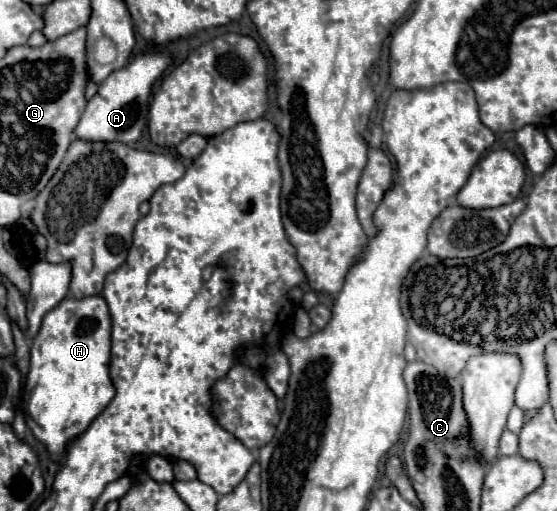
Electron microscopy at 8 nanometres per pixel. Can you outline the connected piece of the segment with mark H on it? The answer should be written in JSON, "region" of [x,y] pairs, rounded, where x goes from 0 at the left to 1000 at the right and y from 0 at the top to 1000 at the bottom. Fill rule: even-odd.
{"region":[[[160,577],[149,585],[117,581],[99,605],[92,605],[74,632],[70,652],[56,675],[56,714],[45,750],[41,808],[48,836],[63,859],[84,871],[84,883],[102,902],[117,886],[117,867],[131,851],[145,851],[153,836],[196,793],[203,781],[203,750],[196,750],[196,605],[181,577]]]}

